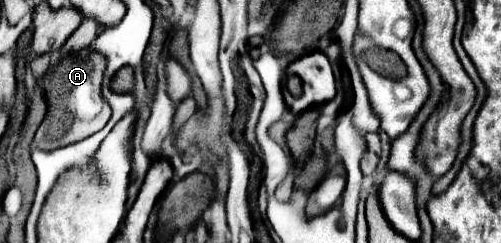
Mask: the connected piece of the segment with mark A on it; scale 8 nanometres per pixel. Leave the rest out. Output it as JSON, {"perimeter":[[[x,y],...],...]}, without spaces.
{"perimeter":[[[85,50],[63,56],[53,68],[47,70],[47,74],[41,80],[41,86],[45,90],[47,98],[47,116],[41,122],[35,144],[43,150],[61,148],[73,142],[79,142],[81,138],[87,138],[95,132],[99,132],[111,118],[111,106],[101,96],[101,84],[103,84],[103,72],[107,68],[107,58],[99,52]]]}

